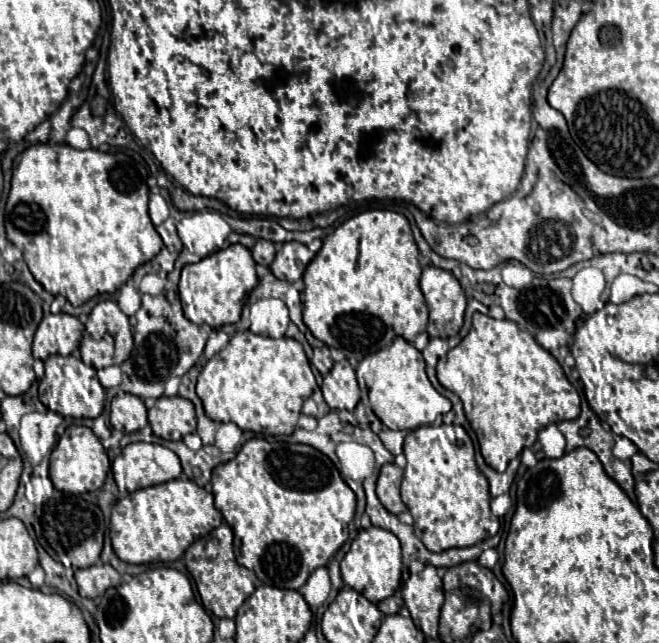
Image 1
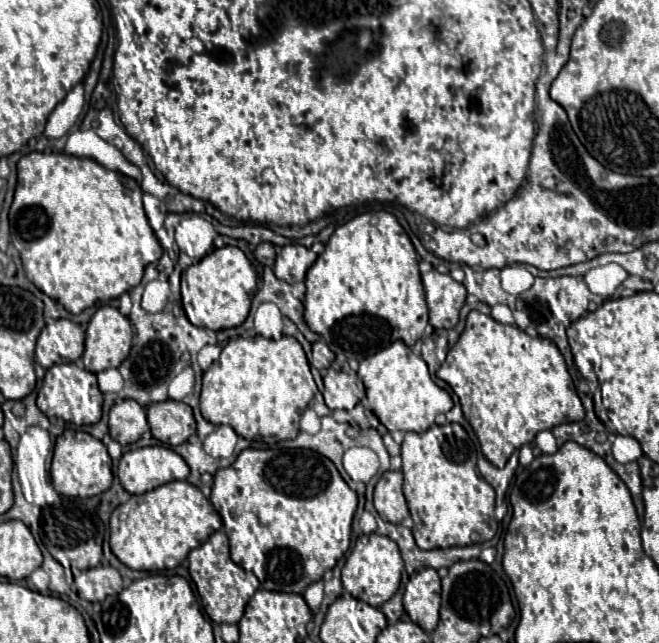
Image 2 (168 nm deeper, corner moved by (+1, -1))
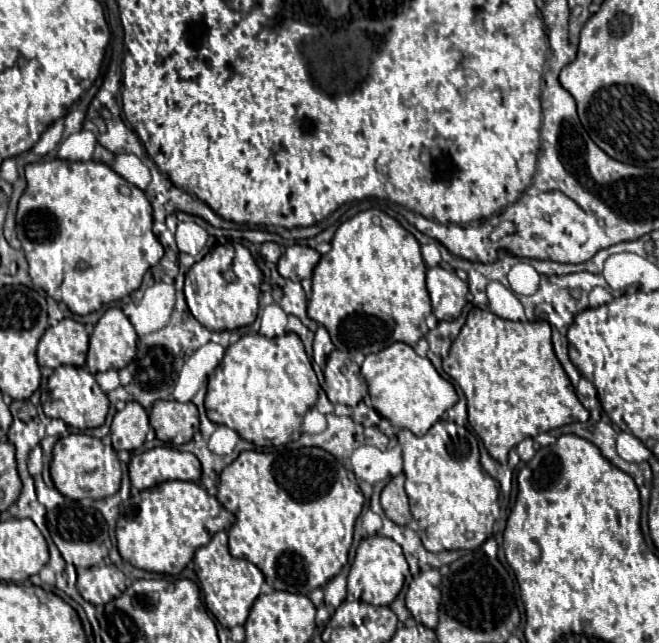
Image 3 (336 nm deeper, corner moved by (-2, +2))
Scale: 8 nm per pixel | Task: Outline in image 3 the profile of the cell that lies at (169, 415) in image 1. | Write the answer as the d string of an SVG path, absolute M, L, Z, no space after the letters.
M161 400L153 404L149 422L159 440L179 446L189 442L199 432L197 406L193 402Z

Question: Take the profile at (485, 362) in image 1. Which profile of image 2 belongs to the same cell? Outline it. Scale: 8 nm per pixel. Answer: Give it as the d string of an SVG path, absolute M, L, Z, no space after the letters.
M480 311L468 313L466 327L460 339L448 351L446 361L440 365L436 375L446 381L452 391L460 397L464 417L470 421L480 441L484 457L500 469L506 465L506 461L516 449L520 449L524 443L532 443L540 431L584 419L584 407L576 395L576 389L572 385L570 373L558 347L546 337L530 337L516 325L502 325Z

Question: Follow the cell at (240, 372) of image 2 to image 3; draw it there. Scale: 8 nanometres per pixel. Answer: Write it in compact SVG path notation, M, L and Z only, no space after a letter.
M297 334L265 338L241 336L225 350L223 360L209 376L205 410L211 422L233 428L256 447L280 447L299 440L301 420L315 406L319 382Z

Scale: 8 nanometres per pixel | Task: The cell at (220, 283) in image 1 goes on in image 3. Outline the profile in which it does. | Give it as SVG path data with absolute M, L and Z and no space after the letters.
M223 244L209 250L199 262L191 266L185 276L185 298L191 314L207 330L235 330L249 326L257 318L261 270L251 252L241 244Z

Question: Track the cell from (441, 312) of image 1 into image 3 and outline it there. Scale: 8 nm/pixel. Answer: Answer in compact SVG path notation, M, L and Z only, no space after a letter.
M435 266L427 270L427 290L437 320L459 318L463 306L467 304L467 282L463 282L453 270Z

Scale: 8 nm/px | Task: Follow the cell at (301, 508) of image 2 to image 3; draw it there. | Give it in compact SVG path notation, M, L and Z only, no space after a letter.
M297 448L297 450L289 450L289 452L255 452L255 450L241 452L237 456L237 460L231 462L221 472L217 500L225 510L229 510L235 516L235 524L227 532L231 554L235 558L243 558L243 560L249 560L251 564L255 564L263 572L267 584L273 590L285 590L285 592L295 592L295 594L309 594L311 590L323 586L327 580L331 580L335 574L339 574L339 570L347 564L347 554L349 554L351 540L353 540L353 526L355 526L355 520L363 508L363 494L361 494L357 482L353 482L349 478L349 472L343 468L343 464L323 448Z

